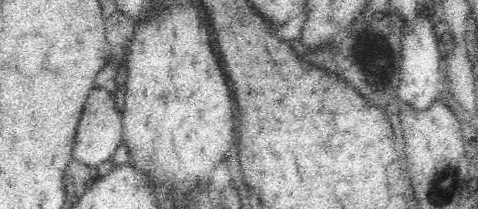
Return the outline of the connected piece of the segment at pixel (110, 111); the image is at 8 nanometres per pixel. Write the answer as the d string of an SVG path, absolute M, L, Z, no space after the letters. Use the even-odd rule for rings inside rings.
M92 89L88 103L84 107L82 119L75 135L72 156L88 167L96 168L100 164L112 161L117 149L123 143L123 124L120 111L116 109L115 97L106 89Z

